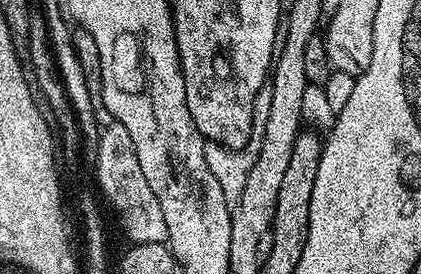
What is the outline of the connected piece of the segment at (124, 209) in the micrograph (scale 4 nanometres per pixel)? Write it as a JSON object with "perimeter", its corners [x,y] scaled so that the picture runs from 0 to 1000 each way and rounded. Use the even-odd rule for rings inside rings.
{"perimeter":[[[271,445],[247,456],[228,507],[226,672],[247,741],[254,737],[268,755],[299,869],[316,891],[394,887],[401,858],[397,810],[387,810],[387,763],[380,759],[378,723],[368,723],[359,679],[349,679],[349,650],[340,650],[340,617],[330,609],[311,489],[302,489],[295,460]]]}

